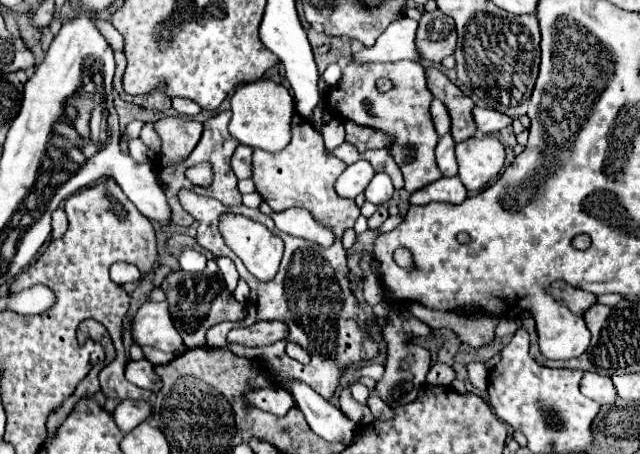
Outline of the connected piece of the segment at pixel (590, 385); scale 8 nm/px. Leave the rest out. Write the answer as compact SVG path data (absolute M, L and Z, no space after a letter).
M584 373L582 383L580 383L580 391L586 397L598 401L600 405L612 403L616 399L616 389L612 385L612 379L596 375L596 373Z

